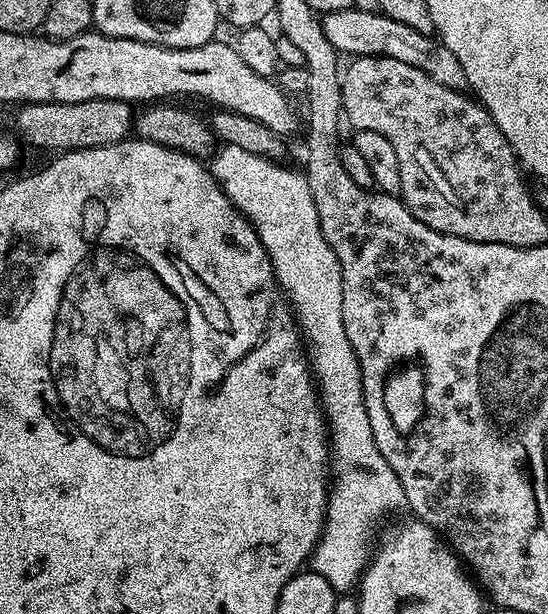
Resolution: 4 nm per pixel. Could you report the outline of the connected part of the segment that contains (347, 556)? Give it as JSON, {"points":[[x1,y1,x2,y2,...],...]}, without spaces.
{"points":[[226,145,220,146,209,159,211,175,219,182,233,206,253,225,275,270,275,281,293,308,295,321,299,324,301,339,309,356,309,366,317,384,329,428,327,517,323,521,319,543,315,546,315,552,311,554,309,567,321,577,325,577,325,581,329,581,329,585,336,593,343,593,350,587,352,590,367,570,367,564,370,563,373,554,373,544,376,542,375,530,379,527,378,519,390,511,397,510,399,506,402,508,407,498,401,489,401,481,397,481,397,473,393,473,389,461,381,457,381,449,377,449,373,429,369,425,357,353,353,351,353,345,349,345,349,337,345,337,345,321,341,313,343,278,337,253,333,253,329,241,325,241,321,233,317,205,313,201,313,193,307,184,306,174,302,170,294,171,291,167,283,166,287,165,274,159,267,159,264,155]]}

